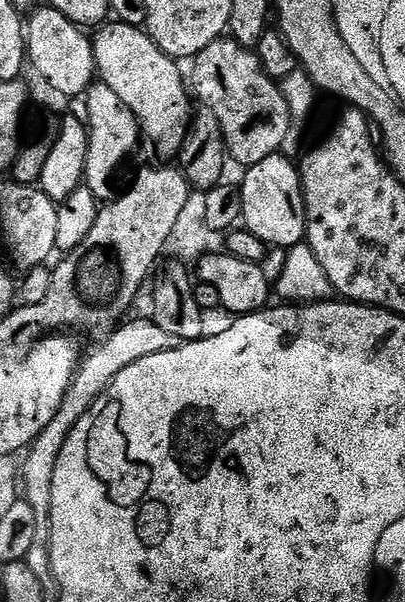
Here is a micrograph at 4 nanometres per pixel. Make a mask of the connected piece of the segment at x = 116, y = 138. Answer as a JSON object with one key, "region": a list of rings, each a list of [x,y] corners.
{"region":[[[101,80],[95,81],[84,97],[88,104],[86,122],[90,131],[84,185],[98,199],[110,200],[116,194],[114,173],[121,168],[122,161],[138,146],[138,138],[140,139],[138,118],[130,111],[128,104],[124,104],[124,100],[120,100],[120,96],[116,96],[116,92],[112,92],[112,88],[108,88],[108,84],[104,84]]]}

